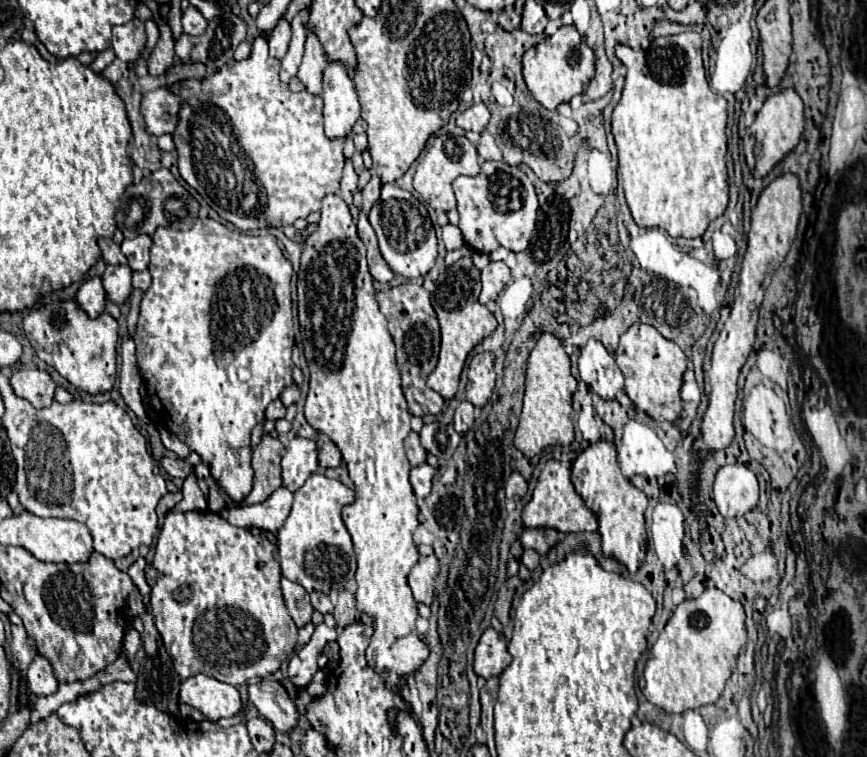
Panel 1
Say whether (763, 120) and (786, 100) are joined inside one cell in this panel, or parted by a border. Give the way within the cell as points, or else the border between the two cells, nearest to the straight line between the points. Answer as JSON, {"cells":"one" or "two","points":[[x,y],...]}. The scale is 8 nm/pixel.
{"cells":"one","points":[[777,112]]}

